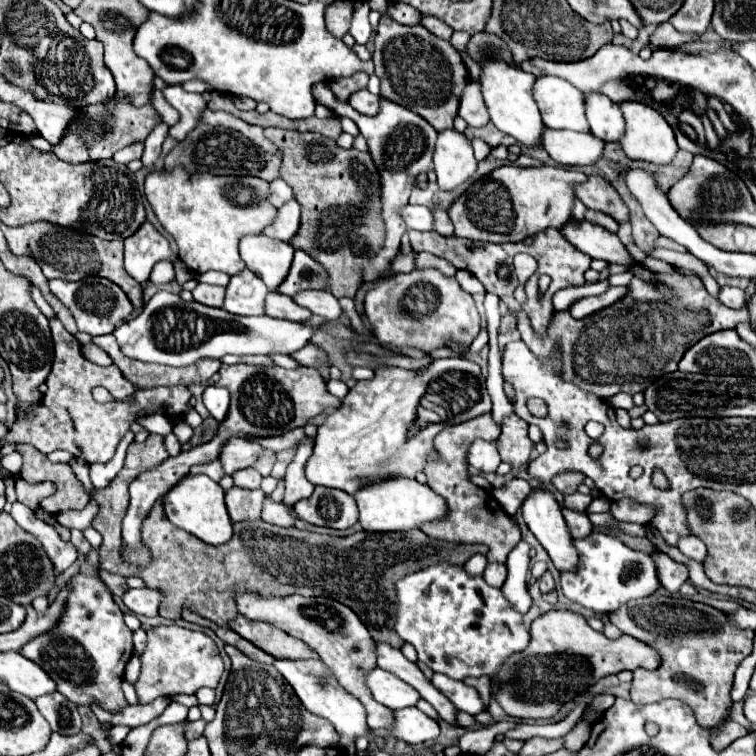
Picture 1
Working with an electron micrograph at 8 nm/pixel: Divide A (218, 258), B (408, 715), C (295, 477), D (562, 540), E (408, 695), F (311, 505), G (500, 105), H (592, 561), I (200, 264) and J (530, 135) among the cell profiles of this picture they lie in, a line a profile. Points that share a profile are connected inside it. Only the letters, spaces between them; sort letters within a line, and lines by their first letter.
A I
B
C
D
E
F
G J
H

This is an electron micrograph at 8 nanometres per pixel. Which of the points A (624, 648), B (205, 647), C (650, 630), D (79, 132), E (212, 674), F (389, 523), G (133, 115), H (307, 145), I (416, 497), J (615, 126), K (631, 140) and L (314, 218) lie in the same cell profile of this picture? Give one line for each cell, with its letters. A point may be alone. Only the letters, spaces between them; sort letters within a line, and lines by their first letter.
A
B E
C
D G
F I
H L
J
K

